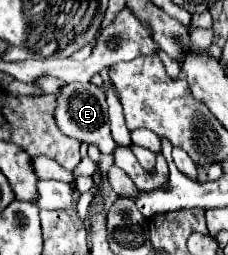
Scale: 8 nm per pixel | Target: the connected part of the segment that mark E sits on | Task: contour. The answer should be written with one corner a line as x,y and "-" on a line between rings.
66,83
56,93
56,111
54,119
60,131
72,139
78,139
88,145
96,145
104,155
112,155
118,149
118,143
112,139
110,133
110,119
108,119
108,103
104,91
94,83

